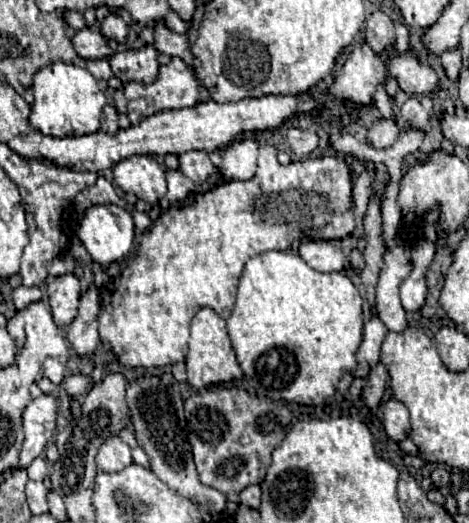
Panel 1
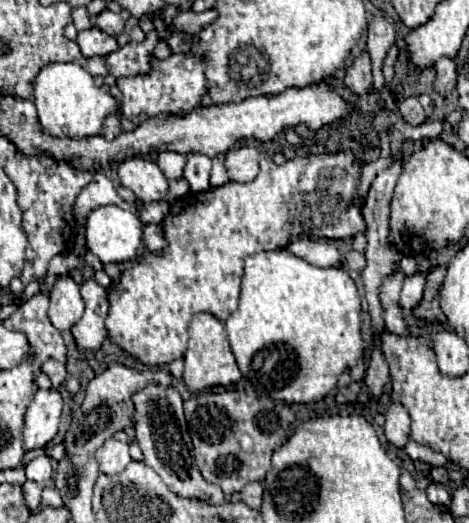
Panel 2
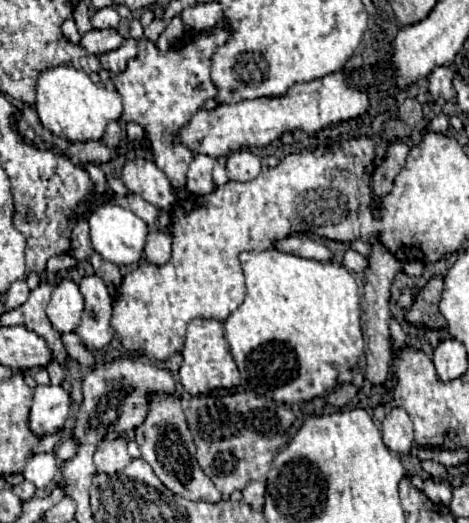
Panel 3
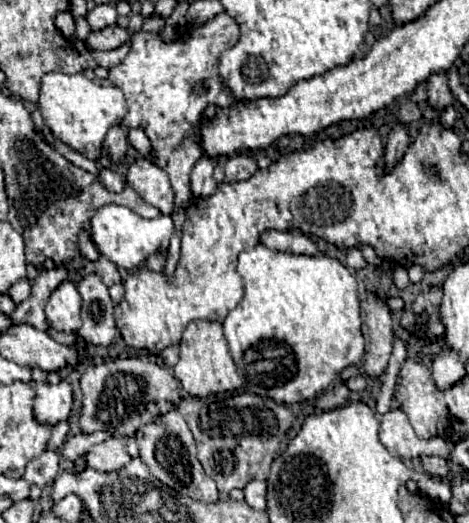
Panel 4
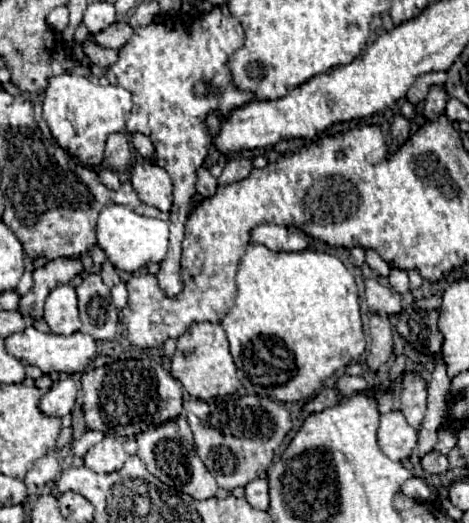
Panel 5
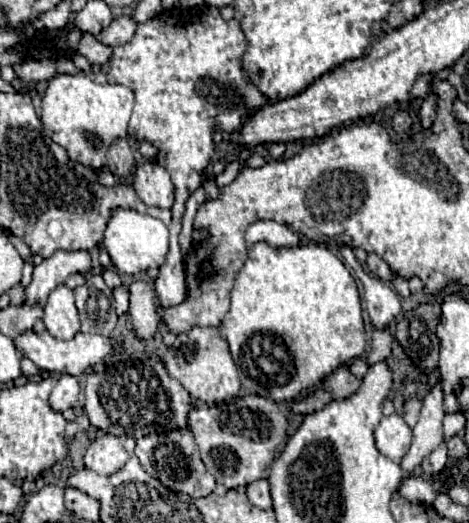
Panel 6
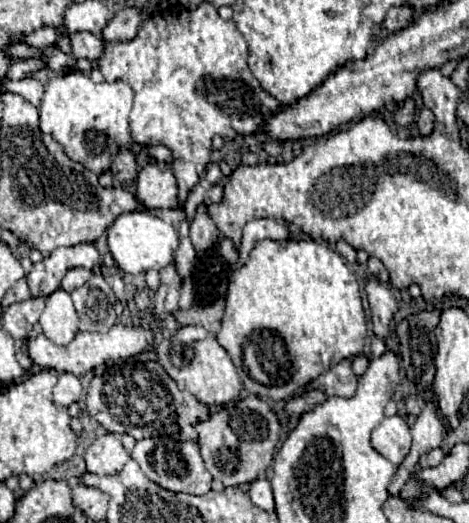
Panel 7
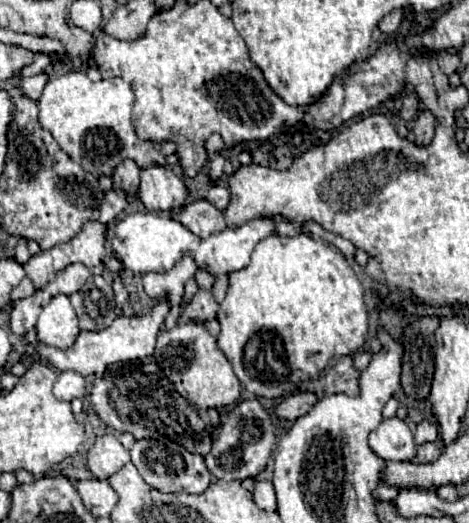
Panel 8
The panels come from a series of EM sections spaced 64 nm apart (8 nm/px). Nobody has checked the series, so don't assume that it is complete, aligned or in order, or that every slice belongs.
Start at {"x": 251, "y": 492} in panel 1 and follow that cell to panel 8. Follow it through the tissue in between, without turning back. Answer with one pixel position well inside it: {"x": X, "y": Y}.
{"x": 264, "y": 496}

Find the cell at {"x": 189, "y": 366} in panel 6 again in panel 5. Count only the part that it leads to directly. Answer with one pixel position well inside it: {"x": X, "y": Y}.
{"x": 203, "y": 363}

